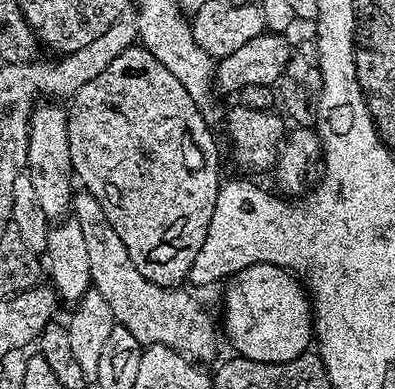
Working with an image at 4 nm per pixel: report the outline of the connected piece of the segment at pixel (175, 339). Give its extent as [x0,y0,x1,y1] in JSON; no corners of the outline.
[73,192,215,364]

